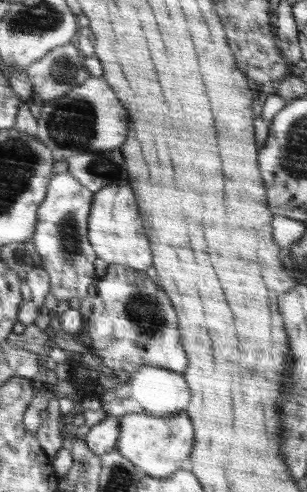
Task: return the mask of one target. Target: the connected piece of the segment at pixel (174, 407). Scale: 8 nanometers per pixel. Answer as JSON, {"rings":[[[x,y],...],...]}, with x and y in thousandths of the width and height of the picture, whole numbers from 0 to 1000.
{"rings":[[[469,742],[436,754],[410,778],[388,780],[371,795],[352,795],[326,805],[332,831],[349,841],[407,846],[420,839],[547,846],[599,835],[616,821],[622,799],[596,758],[515,744]]]}

